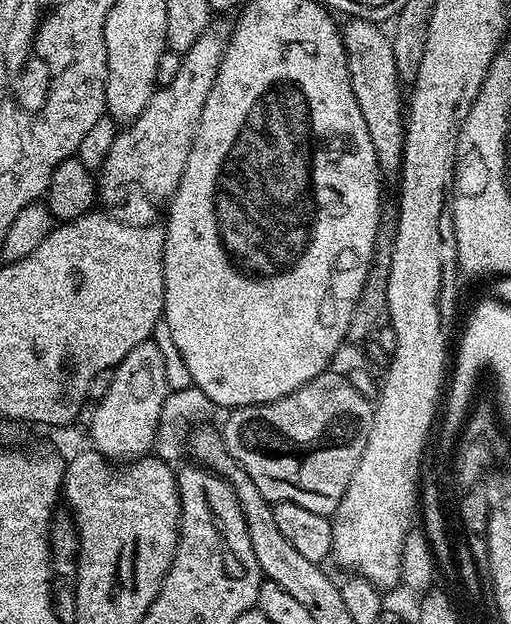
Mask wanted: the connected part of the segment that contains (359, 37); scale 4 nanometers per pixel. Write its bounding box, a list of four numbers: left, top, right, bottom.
[343,17,406,176]

